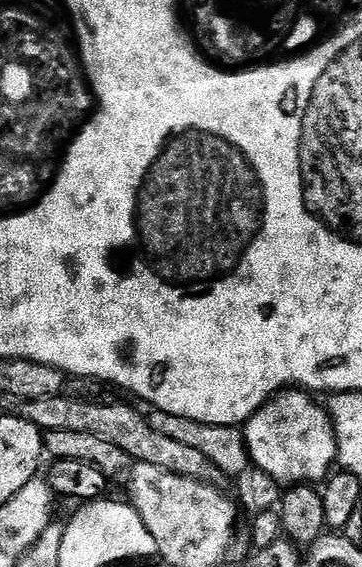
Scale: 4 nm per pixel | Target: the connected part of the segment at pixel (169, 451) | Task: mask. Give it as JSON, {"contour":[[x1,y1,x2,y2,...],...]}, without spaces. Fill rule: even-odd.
{"contour":[[66,396,27,401,21,406,20,416,43,431,84,431,84,435,96,435,108,443,116,443,116,447,123,449,135,462,147,461,178,476,209,483,219,480,217,467,204,455,200,455,200,451,195,451,184,443,176,443,176,439,168,439,166,435,160,435,151,427,149,420,145,416,141,417,132,406,93,405,90,401,77,401,74,397]]}

